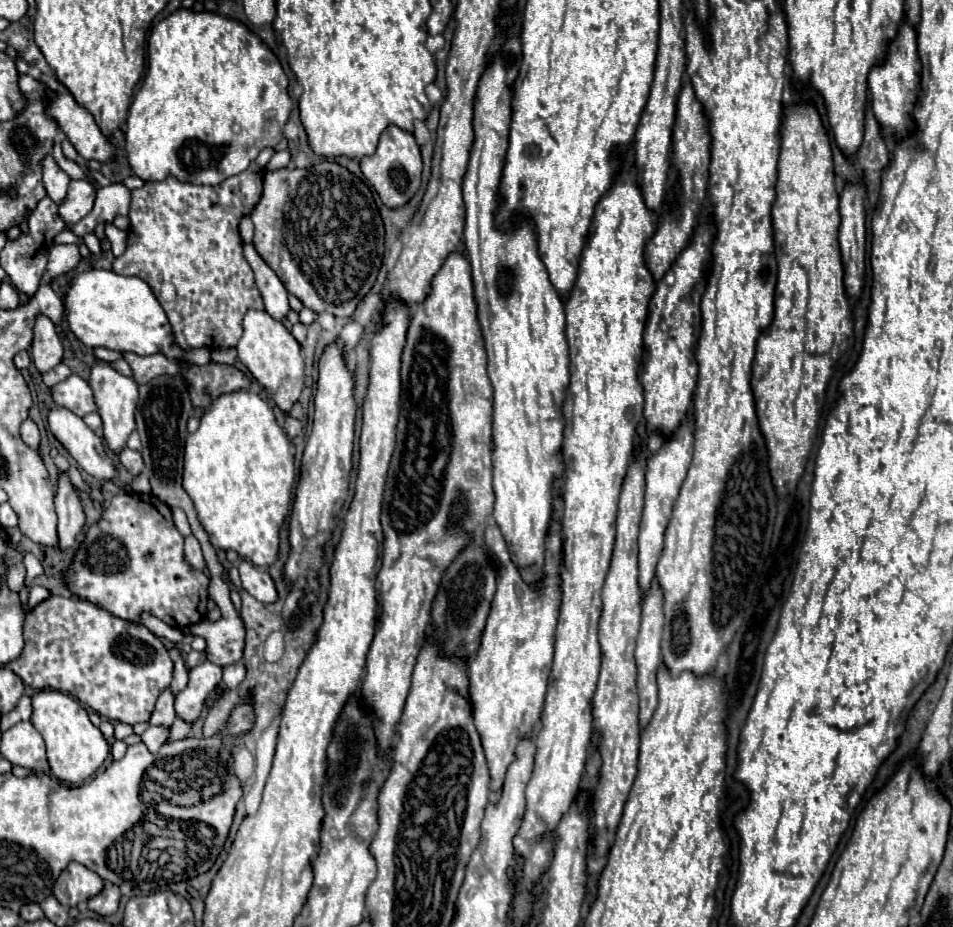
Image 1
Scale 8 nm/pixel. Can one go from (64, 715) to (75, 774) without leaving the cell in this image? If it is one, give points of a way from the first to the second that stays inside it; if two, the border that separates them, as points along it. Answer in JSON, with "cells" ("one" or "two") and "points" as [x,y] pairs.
{"cells":"one","points":[[83,759]]}

